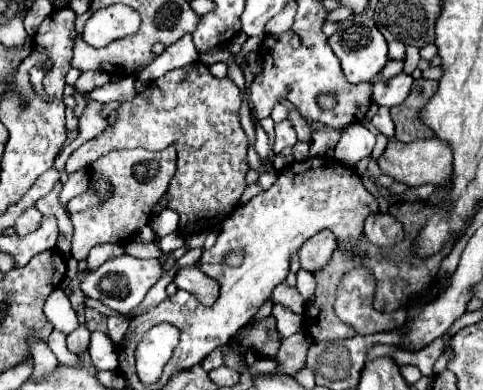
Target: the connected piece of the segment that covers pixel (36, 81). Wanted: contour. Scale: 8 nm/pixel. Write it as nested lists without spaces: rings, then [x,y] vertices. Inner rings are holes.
[[[33,67],[30,72],[30,81],[36,94],[40,95],[45,101],[49,101],[49,97],[45,94],[42,81],[45,73],[40,67]]]

